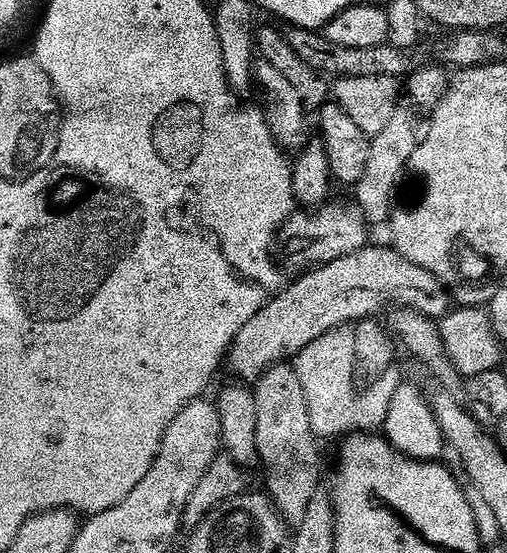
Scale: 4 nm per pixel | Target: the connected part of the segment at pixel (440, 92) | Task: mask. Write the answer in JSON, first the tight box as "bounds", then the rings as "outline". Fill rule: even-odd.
{"bounds":[353,65,449,226],"outline":[[[442,65],[439,66],[423,66],[420,70],[418,67],[406,75],[401,86],[397,112],[393,112],[389,125],[371,138],[371,151],[365,172],[362,173],[361,180],[353,187],[356,198],[354,201],[370,225],[375,226],[381,223],[384,225],[394,213],[395,206],[391,204],[391,201],[395,198],[395,189],[398,188],[403,173],[408,173],[411,157],[413,152],[417,152],[421,135],[431,115],[435,113],[435,109],[439,107],[445,96],[449,85],[449,74],[447,78],[448,71]]]}

